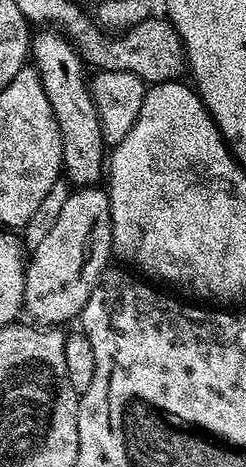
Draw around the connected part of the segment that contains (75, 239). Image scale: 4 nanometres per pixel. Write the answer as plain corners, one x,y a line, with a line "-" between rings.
82,186
71,191
70,197
61,207
52,230
42,239
40,246
29,253
24,278
24,312
31,321
42,326
66,326
70,319
81,317
84,306
96,286
96,282
107,271
112,260
112,210
110,194
102,186

